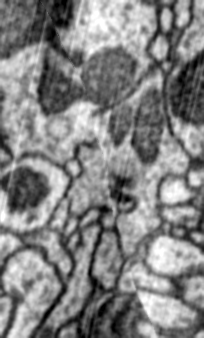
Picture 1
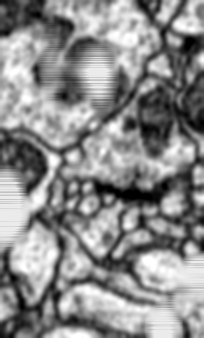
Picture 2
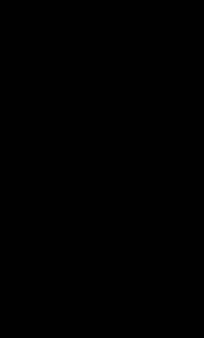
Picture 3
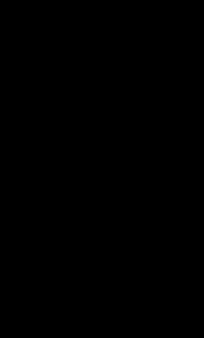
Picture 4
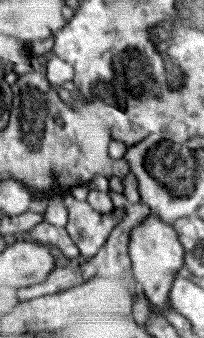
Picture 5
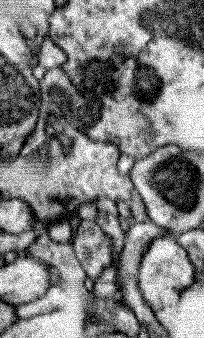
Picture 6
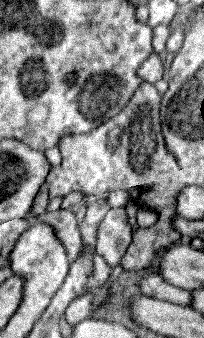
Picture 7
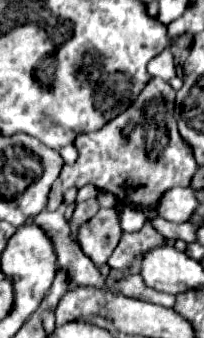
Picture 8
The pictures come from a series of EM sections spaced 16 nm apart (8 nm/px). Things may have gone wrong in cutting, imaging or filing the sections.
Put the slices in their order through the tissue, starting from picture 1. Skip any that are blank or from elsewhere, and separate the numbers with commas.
1, 7, 6, 8, 5, 2

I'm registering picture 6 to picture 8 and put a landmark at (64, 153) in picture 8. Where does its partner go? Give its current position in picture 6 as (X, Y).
(128, 164)

